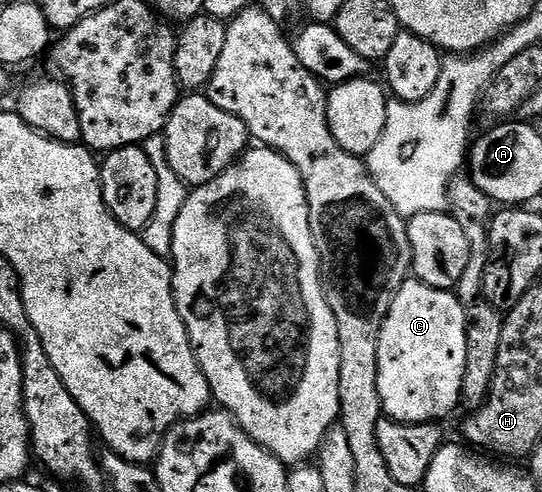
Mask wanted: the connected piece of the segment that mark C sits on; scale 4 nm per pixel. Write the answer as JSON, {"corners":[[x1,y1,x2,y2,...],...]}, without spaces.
{"corners":[[415,280,401,281,398,289,393,293,378,327,376,336,376,383,378,384,378,396,380,397,380,409,394,422,436,422,444,418,456,405,461,405,460,389,462,388,463,373,466,372,466,324,464,306,459,297,452,290,439,290,433,286,427,286,425,282]]}

